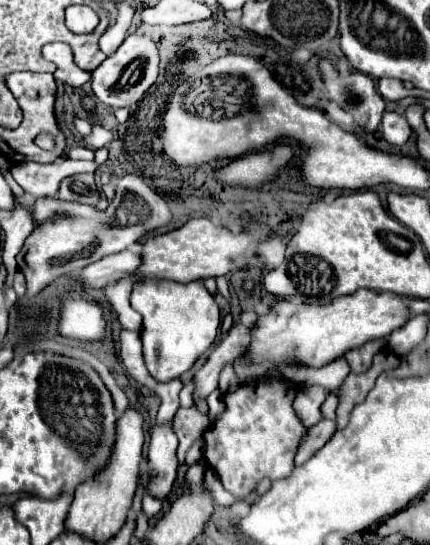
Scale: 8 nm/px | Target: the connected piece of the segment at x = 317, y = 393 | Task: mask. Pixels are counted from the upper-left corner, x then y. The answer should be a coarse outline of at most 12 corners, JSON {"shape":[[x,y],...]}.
{"shape":[[317,385],[301,387],[293,409],[305,427],[323,419],[327,391]]}

